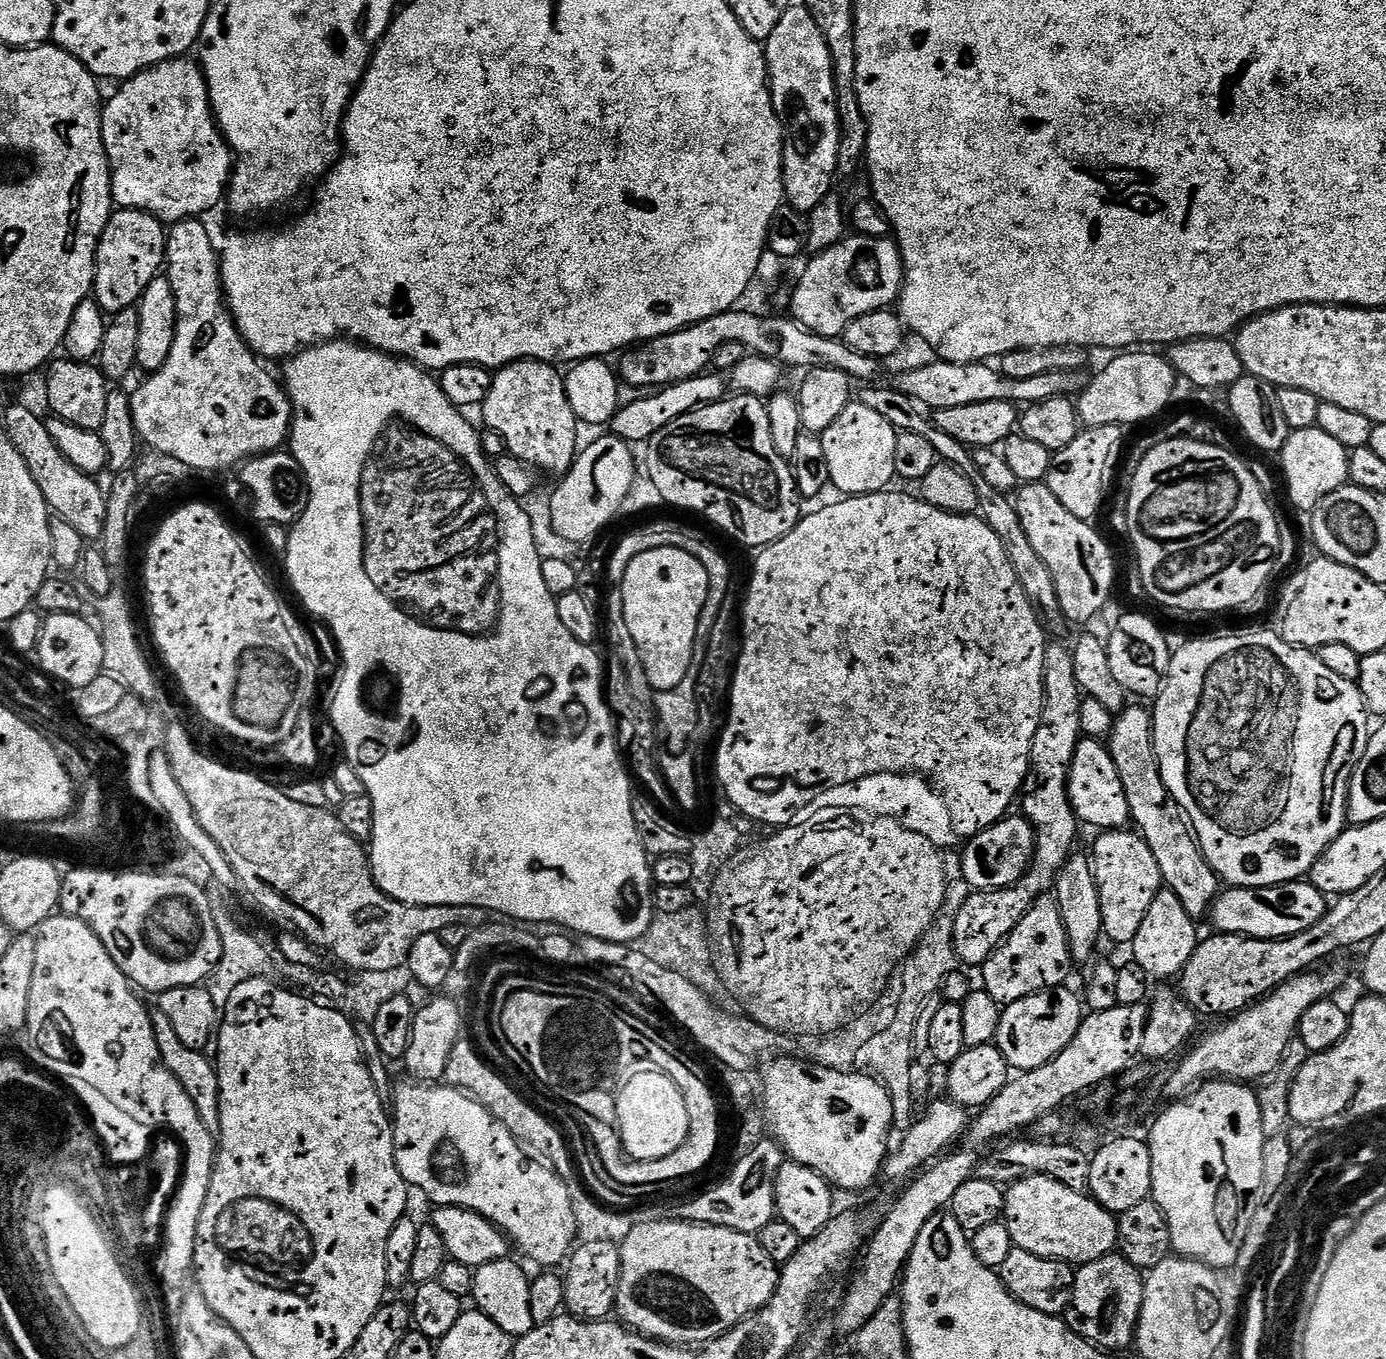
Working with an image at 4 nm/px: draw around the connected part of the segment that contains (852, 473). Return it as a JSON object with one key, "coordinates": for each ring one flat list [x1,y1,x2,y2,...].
{"coordinates":[[849,402,846,410,834,418,834,426,820,436,822,450,826,450,826,463,830,466,831,487,836,487,844,498,885,491,891,485,888,483,897,479,894,470,897,435,897,430,877,411,859,402]]}

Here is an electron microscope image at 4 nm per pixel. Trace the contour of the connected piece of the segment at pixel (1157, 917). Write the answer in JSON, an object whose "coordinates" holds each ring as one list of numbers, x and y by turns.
{"coordinates":[[1161,890,1154,898,1154,902,1150,902,1150,910,1146,910,1146,918,1142,918,1138,934,1134,934,1130,945,1131,959,1153,981,1171,981,1168,979,1171,976,1172,979,1179,977,1186,962,1190,962,1194,954,1198,943,1196,928,1198,928,1197,921,1192,920,1190,914,1186,914,1186,906,1178,902,1178,894]]}

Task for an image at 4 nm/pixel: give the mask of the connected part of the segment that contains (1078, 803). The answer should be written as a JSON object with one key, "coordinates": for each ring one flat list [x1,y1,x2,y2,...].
{"coordinates":[[1081,739,1068,771,1068,797,1081,825,1089,824,1095,830,1124,830,1132,824,1130,802,1126,802,1126,786,1122,786,1118,766,1114,766,1114,758,1105,741]]}

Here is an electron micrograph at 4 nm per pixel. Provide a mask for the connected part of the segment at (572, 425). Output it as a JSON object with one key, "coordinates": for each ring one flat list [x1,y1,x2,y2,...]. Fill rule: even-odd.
{"coordinates":[[516,360,493,375,490,394,482,406,484,420,504,439,511,455,541,473,553,472,556,478,572,469,578,455,578,421,566,398,564,376,542,360]]}

